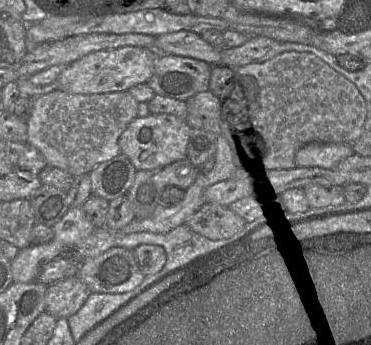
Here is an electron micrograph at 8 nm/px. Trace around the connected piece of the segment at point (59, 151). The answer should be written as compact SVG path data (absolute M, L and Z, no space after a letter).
M62 90L34 98L34 107L27 121L27 143L36 148L48 166L60 168L72 176L89 174L100 163L121 154L118 139L129 123L138 117L138 101L128 92L72 94Z

